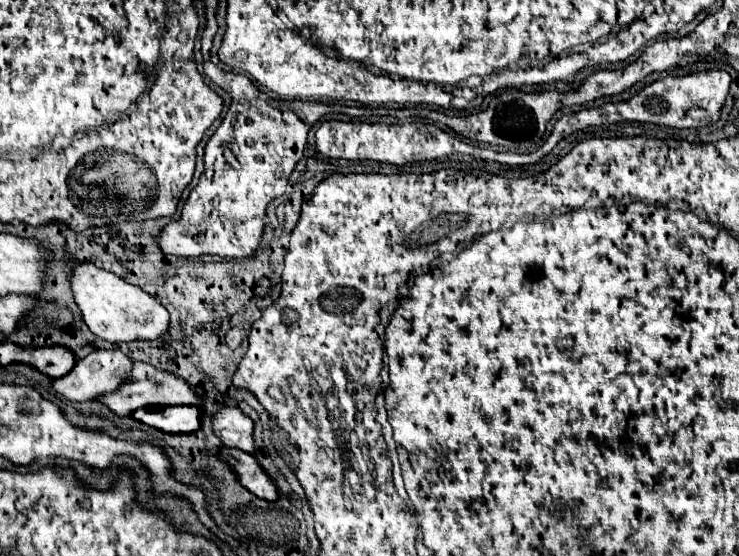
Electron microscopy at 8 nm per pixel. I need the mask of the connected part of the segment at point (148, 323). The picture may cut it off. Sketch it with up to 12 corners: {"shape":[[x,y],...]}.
{"shape":[[95,267],[71,269],[87,327],[109,343],[159,339],[167,309]]}

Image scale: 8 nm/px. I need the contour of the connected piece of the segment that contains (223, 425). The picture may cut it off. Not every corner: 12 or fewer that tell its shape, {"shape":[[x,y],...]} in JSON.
{"shape":[[235,407],[213,415],[225,447],[253,453],[253,421]]}

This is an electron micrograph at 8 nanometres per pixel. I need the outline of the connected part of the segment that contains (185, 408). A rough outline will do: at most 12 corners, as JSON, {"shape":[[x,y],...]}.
{"shape":[[145,407],[131,413],[163,433],[199,429],[199,409]]}

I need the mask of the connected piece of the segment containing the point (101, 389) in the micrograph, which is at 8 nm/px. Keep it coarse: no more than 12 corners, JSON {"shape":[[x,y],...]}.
{"shape":[[117,349],[75,361],[51,387],[69,401],[117,389],[133,361]]}

